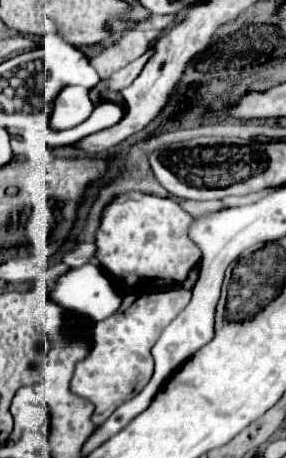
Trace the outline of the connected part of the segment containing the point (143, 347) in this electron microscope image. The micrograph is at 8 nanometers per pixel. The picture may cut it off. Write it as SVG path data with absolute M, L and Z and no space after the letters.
M171 287L155 293L130 293L123 298L119 311L99 321L93 331L93 349L87 359L77 363L71 379L71 389L95 405L93 423L99 427L123 401L143 391L153 375L151 347L161 337L163 329L189 303L191 291Z

